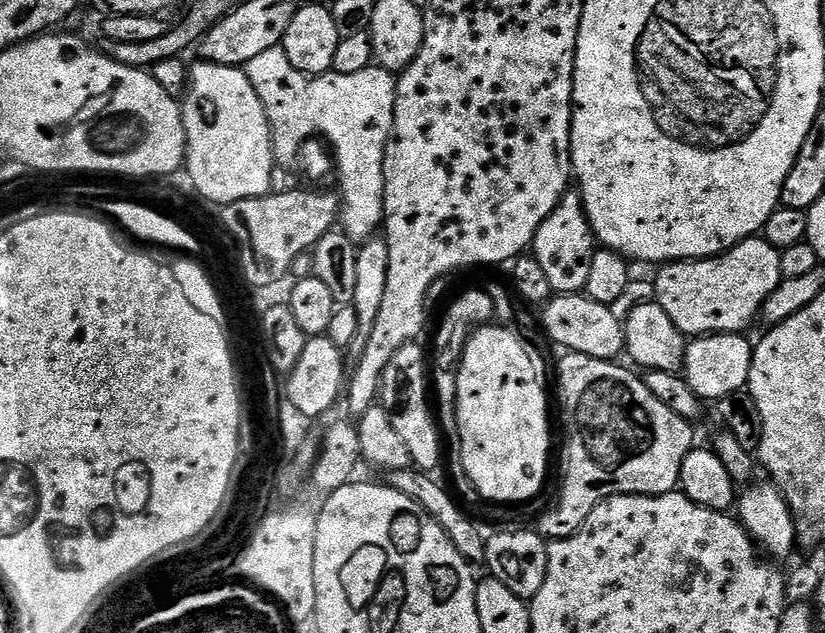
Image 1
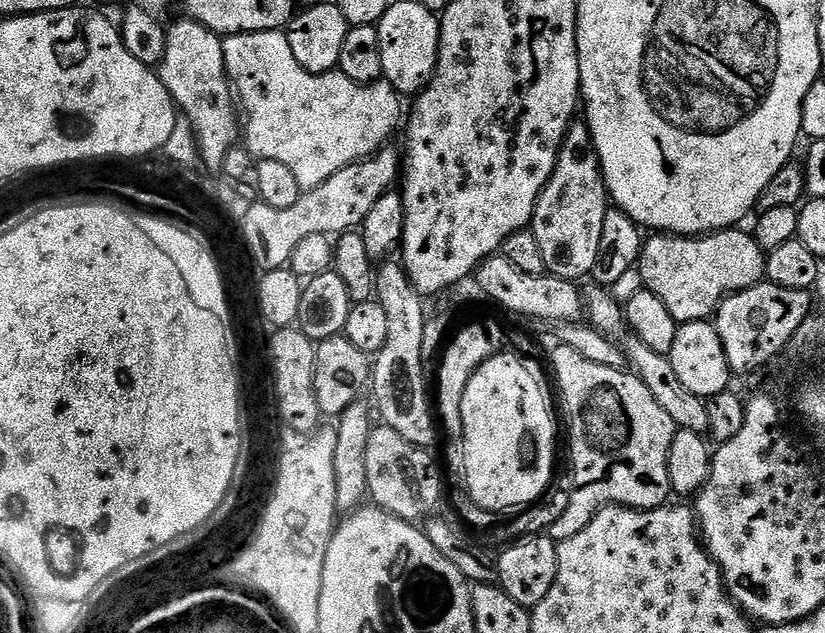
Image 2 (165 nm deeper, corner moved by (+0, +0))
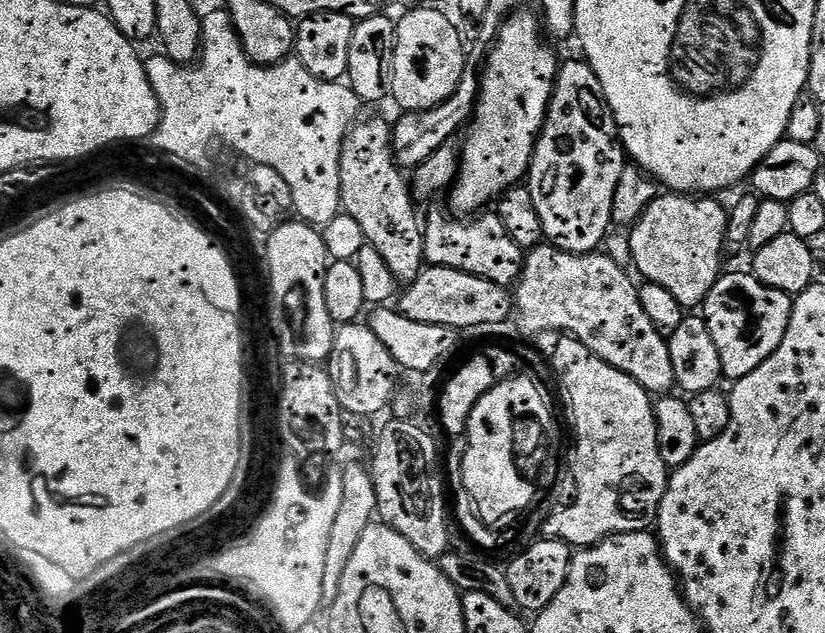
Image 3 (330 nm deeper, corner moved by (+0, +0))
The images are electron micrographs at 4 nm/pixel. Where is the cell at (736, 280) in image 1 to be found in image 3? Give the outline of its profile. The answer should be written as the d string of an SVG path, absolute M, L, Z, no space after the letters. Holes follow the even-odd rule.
M692 194L657 195L656 201L648 207L646 214L642 214L639 223L631 229L628 236L634 268L644 275L643 279L647 283L670 290L670 294L674 294L674 298L678 298L678 302L686 310L696 310L703 305L725 267L723 264L728 239L729 209L723 208L716 200L719 199L697 198Z

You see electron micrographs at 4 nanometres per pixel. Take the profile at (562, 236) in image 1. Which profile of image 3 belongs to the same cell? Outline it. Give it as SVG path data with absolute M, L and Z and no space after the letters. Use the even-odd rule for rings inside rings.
M577 58L559 65L548 116L540 131L526 177L534 210L538 210L538 218L542 218L545 241L579 256L597 251L609 236L613 227L614 189L618 186L618 178L622 178L626 163L624 145L620 143L620 133L616 131L616 116L604 101L603 94L602 82L598 82L598 74L594 74L587 60Z

